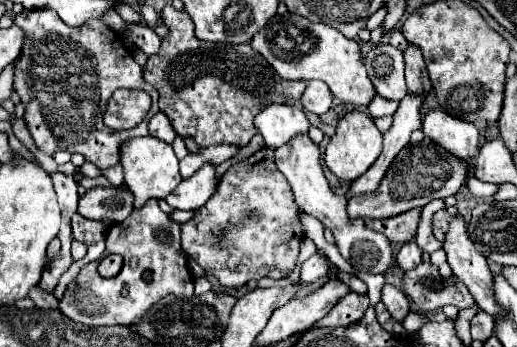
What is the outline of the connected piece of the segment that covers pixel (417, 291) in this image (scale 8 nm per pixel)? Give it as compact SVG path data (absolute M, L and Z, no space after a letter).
M421 263L417 267L413 267L411 271L407 271L403 275L403 283L405 283L405 293L413 299L415 307L421 313L433 313L445 305L455 305L457 309L467 309L467 307L475 307L473 297L469 295L469 289L455 277L441 277L439 269L431 263Z

